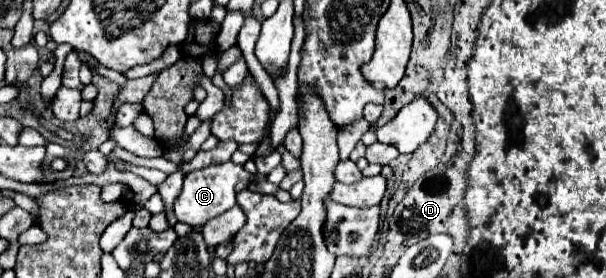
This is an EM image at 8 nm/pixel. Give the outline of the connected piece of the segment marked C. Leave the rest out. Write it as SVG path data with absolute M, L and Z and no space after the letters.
M231 161L191 171L189 175L185 175L183 191L175 201L173 211L175 211L177 221L187 223L191 227L203 227L213 217L219 217L221 213L235 207L235 185L239 181L251 181L251 179L253 179L253 175L249 171L245 171L243 165L235 165Z

